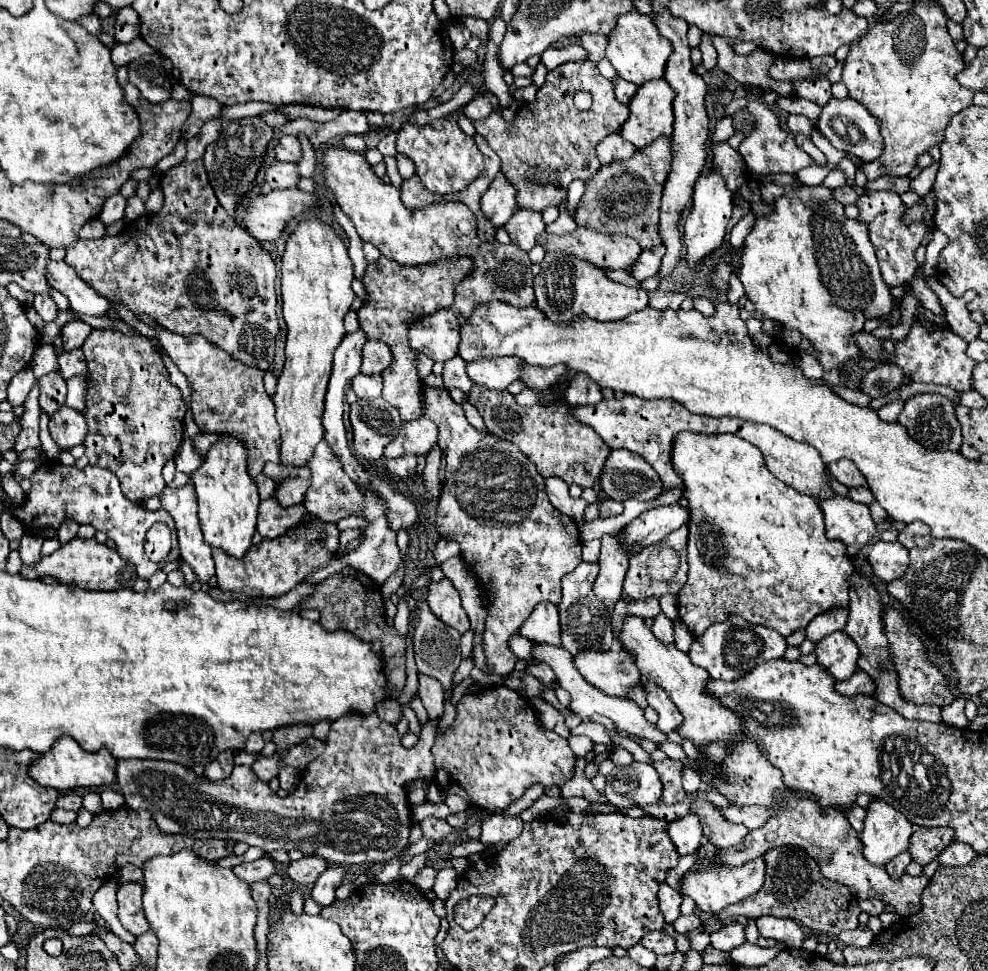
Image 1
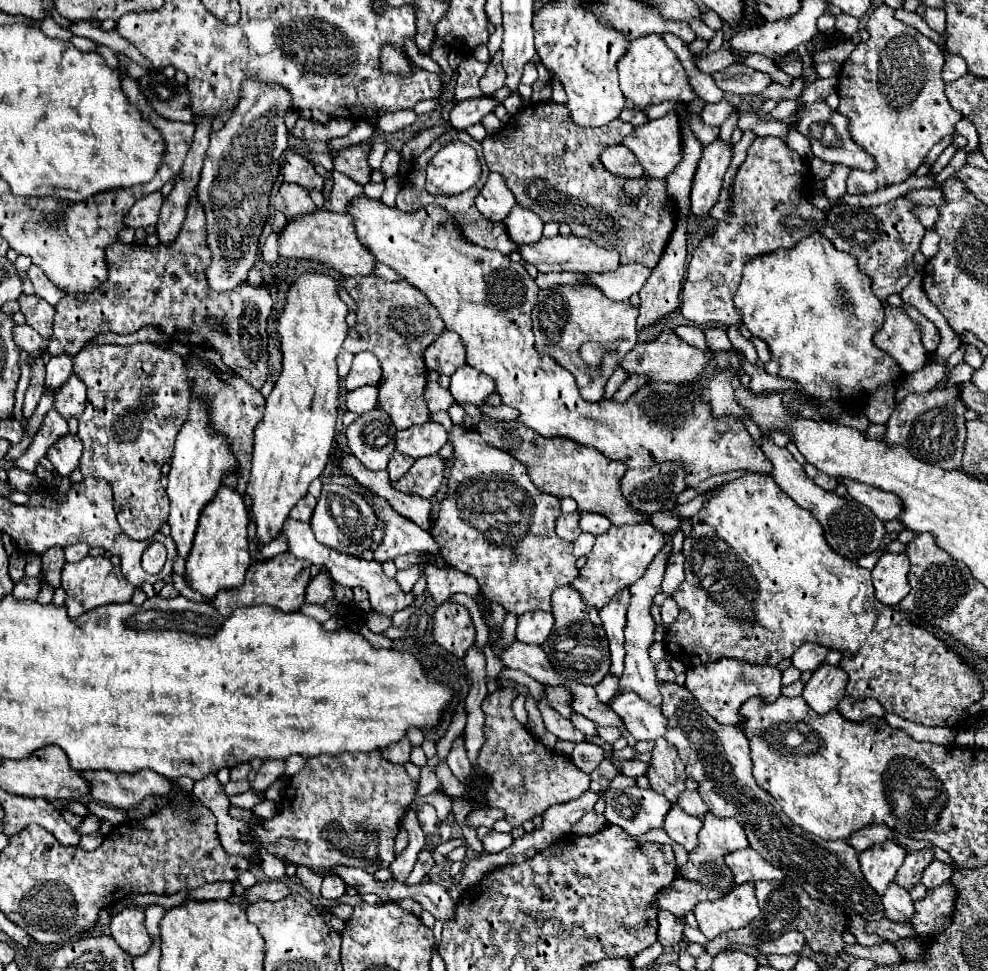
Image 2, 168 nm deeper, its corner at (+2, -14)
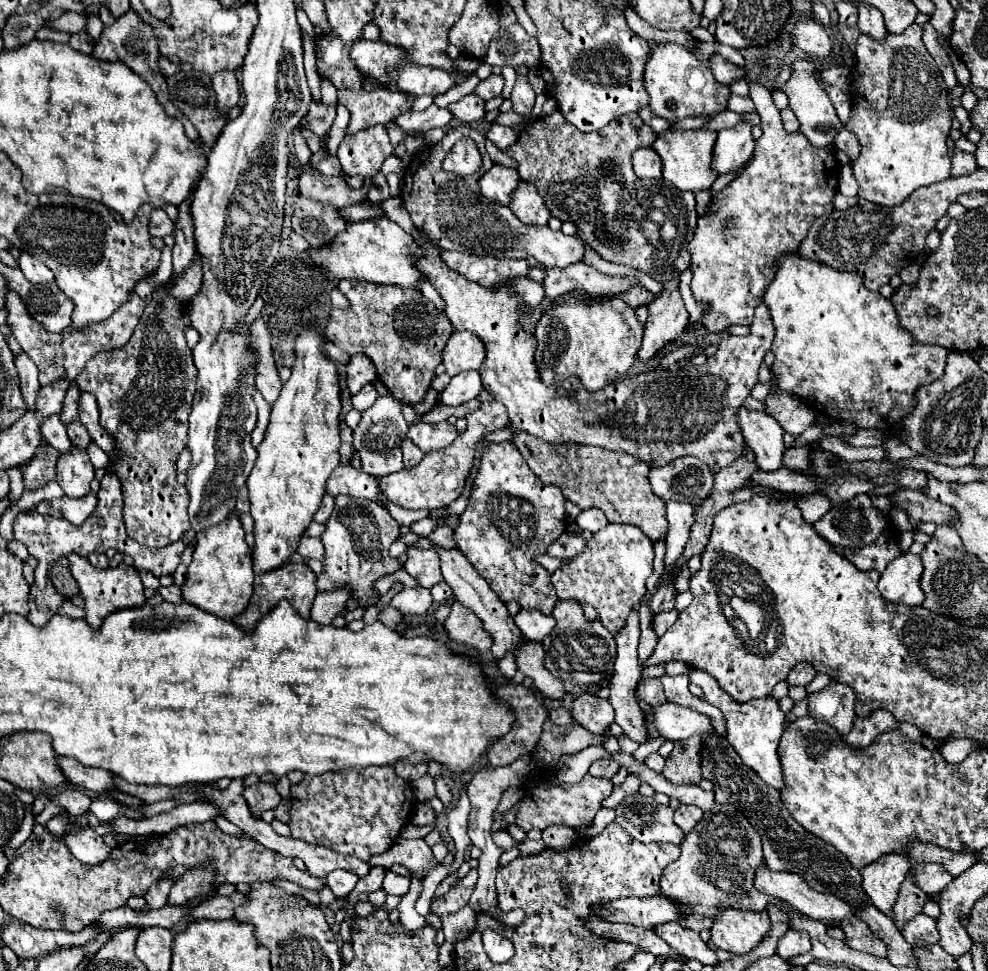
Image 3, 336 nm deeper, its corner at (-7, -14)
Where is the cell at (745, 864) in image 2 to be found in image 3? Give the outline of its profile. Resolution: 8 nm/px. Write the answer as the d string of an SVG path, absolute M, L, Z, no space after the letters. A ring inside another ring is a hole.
M764 866L764 868L760 868L760 870L756 872L754 886L756 886L760 892L766 892L766 894L770 894L770 896L774 896L774 898L780 898L780 900L792 904L798 912L802 912L802 914L806 914L806 916L810 916L810 918L822 922L822 924L828 926L828 928L840 926L846 918L854 916L854 910L852 910L848 904L844 904L844 900L838 900L838 898L832 896L832 894L820 894L820 892L812 890L800 876L796 876L796 874L792 874L792 872L772 872L772 870L768 870L768 868Z

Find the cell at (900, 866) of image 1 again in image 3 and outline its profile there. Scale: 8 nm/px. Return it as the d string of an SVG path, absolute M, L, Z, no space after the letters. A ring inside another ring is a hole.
M914 916L902 930L902 936L908 944L912 946L932 946L938 944L938 928L936 928L936 920L932 920L930 916Z

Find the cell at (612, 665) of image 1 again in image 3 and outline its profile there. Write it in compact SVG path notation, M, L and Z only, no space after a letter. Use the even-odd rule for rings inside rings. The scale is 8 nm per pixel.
M672 702L654 708L654 724L658 732L668 740L684 740L694 734L704 734L712 730L710 716Z

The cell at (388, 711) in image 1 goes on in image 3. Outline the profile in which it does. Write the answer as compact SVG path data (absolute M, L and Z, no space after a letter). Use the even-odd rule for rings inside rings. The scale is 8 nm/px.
M396 762L396 764L394 764L394 770L396 770L396 774L398 774L402 780L414 782L414 780L418 780L420 776L424 776L424 774L426 774L428 766L426 766L426 764L410 766L410 764L406 764L406 762Z

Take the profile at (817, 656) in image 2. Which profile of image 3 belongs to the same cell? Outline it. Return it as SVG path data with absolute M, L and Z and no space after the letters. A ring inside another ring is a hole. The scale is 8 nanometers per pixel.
M796 664L796 668L790 670L790 674L786 676L786 684L788 686L806 686L812 682L812 678L816 676L816 670L810 664Z

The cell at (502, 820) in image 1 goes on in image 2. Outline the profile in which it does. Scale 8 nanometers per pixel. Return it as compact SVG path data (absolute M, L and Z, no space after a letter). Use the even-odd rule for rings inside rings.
M491 830L481 842L483 842L483 852L501 852L513 844L513 836Z

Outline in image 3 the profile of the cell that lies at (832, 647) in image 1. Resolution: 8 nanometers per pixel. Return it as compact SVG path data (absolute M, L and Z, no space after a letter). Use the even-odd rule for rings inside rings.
M830 682L824 690L814 692L808 698L808 714L814 720L830 724L844 738L852 730L852 724L856 720L854 702L856 694L852 692L850 686Z

